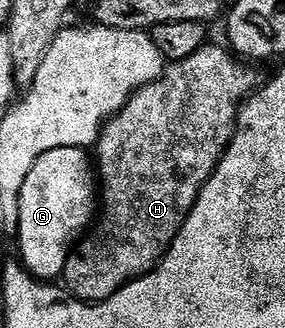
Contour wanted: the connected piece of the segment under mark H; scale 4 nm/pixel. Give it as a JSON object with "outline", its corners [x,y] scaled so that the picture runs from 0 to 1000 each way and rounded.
{"outline":[[[726,131],[684,155],[684,168],[582,195],[579,226],[561,241],[495,262],[463,302],[372,369],[333,445],[333,515],[347,530],[361,646],[347,680],[323,689],[309,720],[242,774],[221,835],[221,857],[242,866],[256,890],[246,896],[267,915],[302,924],[372,918],[428,875],[509,845],[565,805],[726,546],[740,546],[811,436],[846,311],[905,268],[909,244],[888,210],[898,207],[835,180],[800,146],[772,149]]]}

